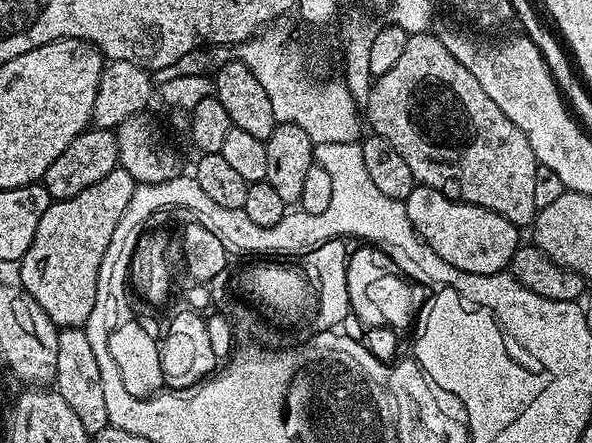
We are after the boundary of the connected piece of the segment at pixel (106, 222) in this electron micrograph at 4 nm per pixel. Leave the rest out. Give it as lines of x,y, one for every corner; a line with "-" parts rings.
118,166
109,177
101,177
97,185
89,185
77,197
56,199
45,209
29,253
17,264
18,282
45,309
56,327
83,327
90,319
95,308
101,257
109,249
113,229
117,229
117,221
121,221
121,213
129,206
136,185
135,179

